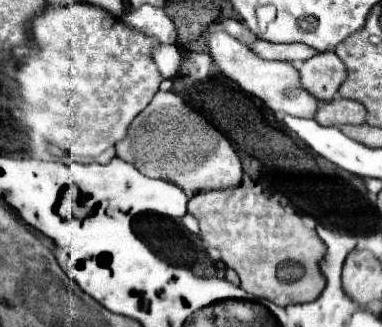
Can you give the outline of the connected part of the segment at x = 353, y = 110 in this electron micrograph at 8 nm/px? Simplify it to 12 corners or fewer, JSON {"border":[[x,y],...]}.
{"border":[[334,97],[320,105],[320,125],[366,123],[366,107]]}

